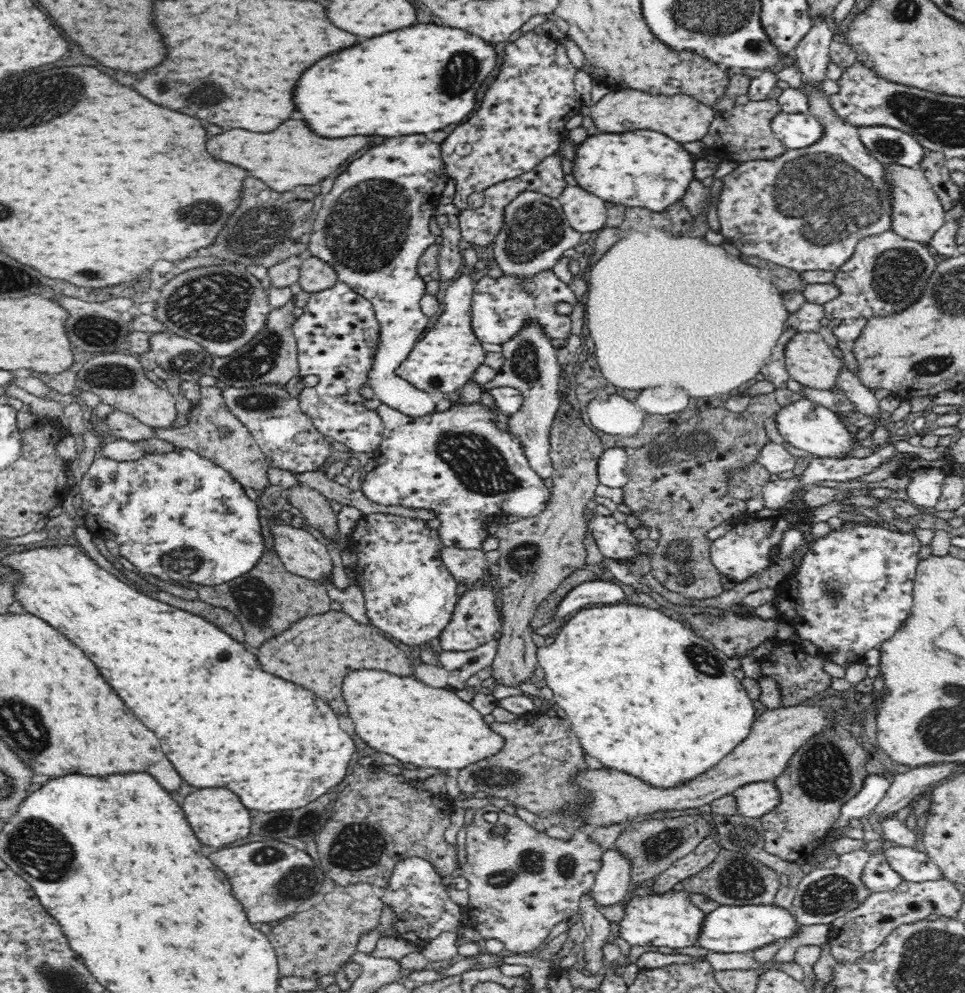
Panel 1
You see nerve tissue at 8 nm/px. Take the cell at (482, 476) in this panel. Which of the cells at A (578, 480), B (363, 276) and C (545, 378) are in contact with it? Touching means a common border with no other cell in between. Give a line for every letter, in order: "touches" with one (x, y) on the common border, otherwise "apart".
A: touches (537, 513)
B: touches (405, 413)
C: touches (524, 454)

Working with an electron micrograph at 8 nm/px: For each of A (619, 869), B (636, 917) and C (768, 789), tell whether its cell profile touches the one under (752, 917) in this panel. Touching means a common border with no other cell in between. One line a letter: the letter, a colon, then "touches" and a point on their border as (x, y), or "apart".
A: apart
B: touches (700, 928)
C: apart

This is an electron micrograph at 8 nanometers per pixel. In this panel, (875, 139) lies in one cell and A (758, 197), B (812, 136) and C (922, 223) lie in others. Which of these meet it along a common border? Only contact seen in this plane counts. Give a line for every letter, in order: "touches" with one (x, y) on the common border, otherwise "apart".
A: touches (867, 149)
B: apart
C: touches (901, 165)

